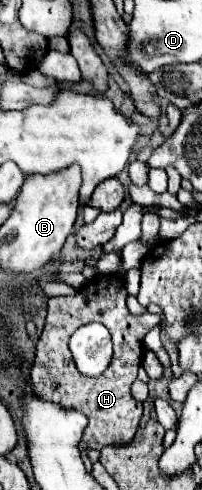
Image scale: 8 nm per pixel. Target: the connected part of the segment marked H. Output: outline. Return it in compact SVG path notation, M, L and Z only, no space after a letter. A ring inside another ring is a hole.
M99 274L73 296L49 298L45 328L37 342L35 362L31 366L31 384L35 394L43 400L83 410L89 416L89 426L85 428L83 442L79 444L81 450L101 450L105 444L123 444L133 440L143 416L143 404L131 396L131 382L137 380L139 362L145 352L143 338L149 330L161 324L161 318L149 312L133 316L127 308L127 296L129 294L119 274ZM87 322L101 322L113 338L113 358L105 372L97 378L81 374L69 350L71 334Z

